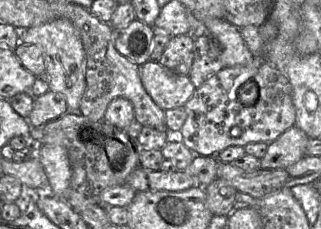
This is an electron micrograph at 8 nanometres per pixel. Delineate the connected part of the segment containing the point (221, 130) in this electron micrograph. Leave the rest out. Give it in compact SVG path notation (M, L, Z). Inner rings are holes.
M256 59L247 66L225 67L198 87L185 104L186 121L178 138L196 156L215 156L229 146L243 146L254 142L272 143L286 130L295 126L296 109L292 100L292 86L289 79L263 59ZM249 81L255 81L260 88L257 103L243 105L238 98L239 89ZM238 126L242 134L231 136L231 129Z

